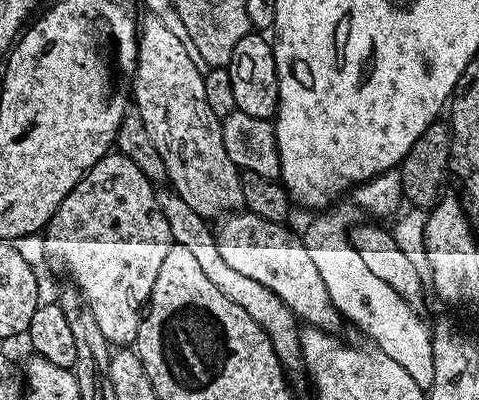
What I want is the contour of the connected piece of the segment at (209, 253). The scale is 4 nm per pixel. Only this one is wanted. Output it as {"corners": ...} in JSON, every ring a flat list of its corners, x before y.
{"corners":[[166,190,157,191,158,207,164,212,164,220,168,220,168,232,173,244,184,244,189,254,200,263,200,269,207,274,208,280,212,280,212,285,220,288,220,292,224,292,224,296,228,296,232,304,240,304,240,308,244,308,244,312,248,312,248,316,252,316,252,320,256,320,256,324,260,324,260,328,266,330,266,335,274,345,276,356,282,361,283,367,290,368,294,358,296,362,300,354,299,319,295,318,292,311,282,303,280,296,276,296,276,292,264,288,264,284,251,280,249,276,243,276,229,267,224,256,220,256,218,239,207,219,201,218,191,206,184,204,180,195]]}

